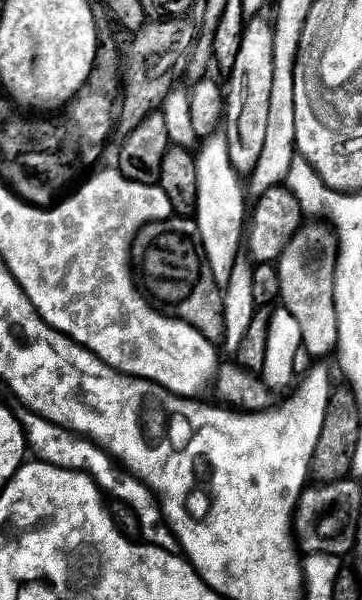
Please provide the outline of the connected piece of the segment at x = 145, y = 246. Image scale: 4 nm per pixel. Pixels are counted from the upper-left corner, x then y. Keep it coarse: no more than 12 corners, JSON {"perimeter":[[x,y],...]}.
{"perimeter":[[190,216],[148,223],[132,258],[149,297],[181,307],[216,284]]}

